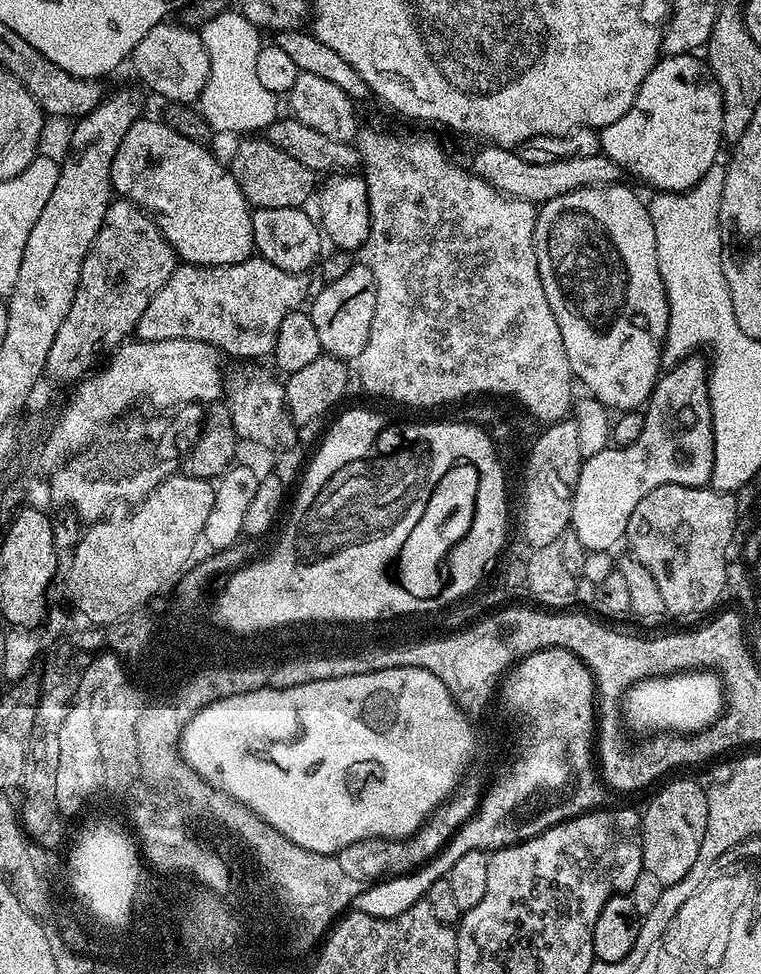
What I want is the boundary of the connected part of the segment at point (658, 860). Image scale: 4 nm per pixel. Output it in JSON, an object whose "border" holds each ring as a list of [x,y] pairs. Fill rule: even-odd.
{"border":[[[672,780],[652,801],[648,804],[648,809],[643,809],[642,819],[640,822],[640,841],[642,842],[642,858],[644,859],[644,871],[655,874],[658,882],[662,882],[665,886],[682,882],[682,878],[686,878],[690,874],[690,870],[694,866],[694,862],[698,862],[698,850],[702,850],[702,838],[706,838],[706,814],[708,813],[708,792],[700,784],[695,784],[692,780]]]}

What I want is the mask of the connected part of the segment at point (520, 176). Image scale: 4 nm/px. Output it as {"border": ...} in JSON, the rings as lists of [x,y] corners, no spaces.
{"border":[[[484,146],[484,149],[473,158],[470,168],[500,192],[505,192],[508,196],[517,196],[520,200],[529,200],[537,206],[579,188],[598,188],[605,184],[615,184],[622,176],[622,169],[603,154],[575,156],[569,160],[535,164],[522,162],[522,158],[518,158],[515,151],[495,146]]]}

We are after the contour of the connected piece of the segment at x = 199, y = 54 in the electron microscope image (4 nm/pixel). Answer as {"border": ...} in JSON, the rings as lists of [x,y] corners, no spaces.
{"border":[[[165,22],[154,26],[142,42],[132,51],[130,64],[136,67],[140,80],[148,88],[153,88],[160,96],[168,100],[177,100],[180,104],[199,101],[203,88],[210,78],[210,58],[206,46],[194,27],[183,28],[180,24]]]}

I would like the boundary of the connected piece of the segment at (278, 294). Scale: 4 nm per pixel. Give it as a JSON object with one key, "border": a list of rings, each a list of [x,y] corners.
{"border":[[[259,258],[213,268],[181,263],[170,274],[166,286],[150,298],[150,306],[142,310],[134,332],[139,339],[150,342],[206,342],[219,348],[225,357],[268,358],[272,356],[282,318],[297,311],[303,305],[300,303],[309,299],[308,278],[298,272],[278,270],[278,266]]]}

